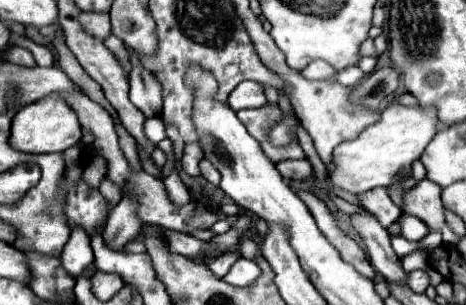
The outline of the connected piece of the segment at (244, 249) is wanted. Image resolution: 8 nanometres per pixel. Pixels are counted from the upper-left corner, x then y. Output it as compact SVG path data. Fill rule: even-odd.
M251 239L243 240L239 243L241 256L250 260L255 260L258 253L257 246Z

